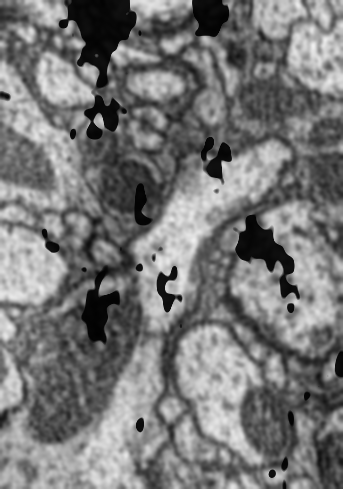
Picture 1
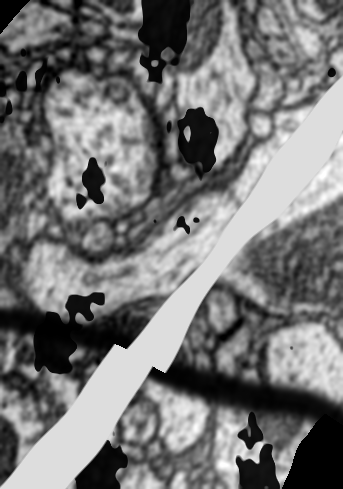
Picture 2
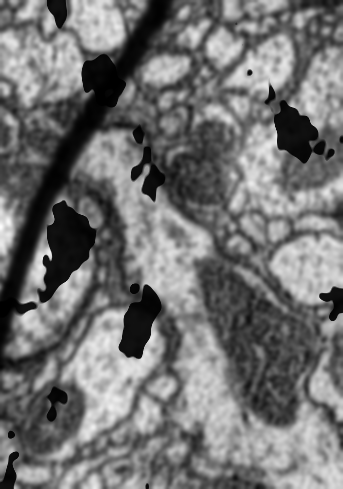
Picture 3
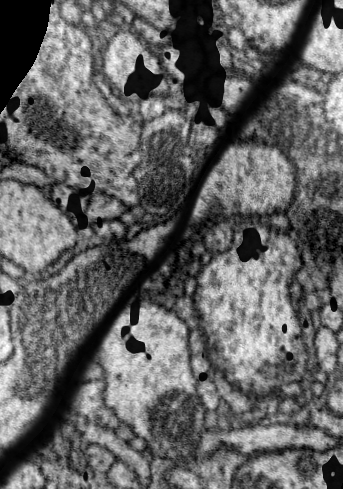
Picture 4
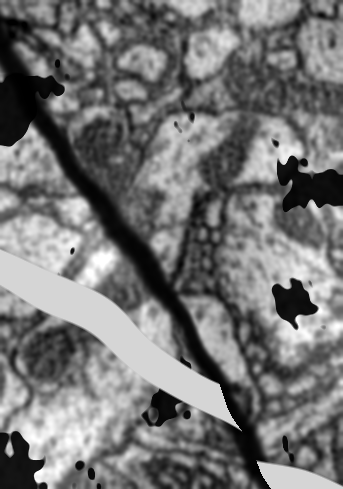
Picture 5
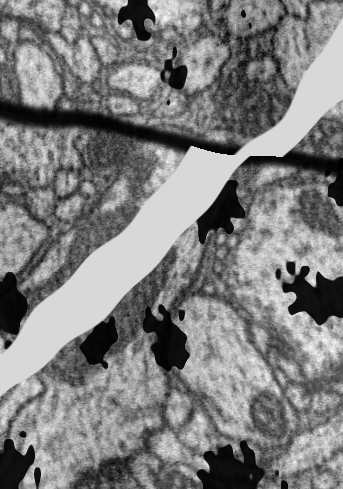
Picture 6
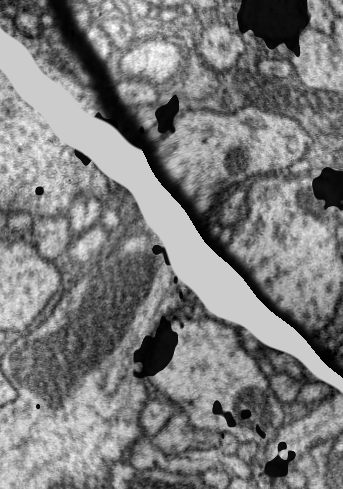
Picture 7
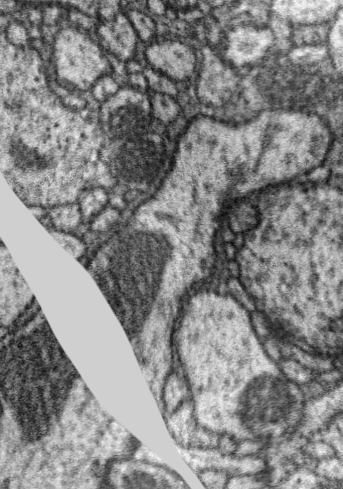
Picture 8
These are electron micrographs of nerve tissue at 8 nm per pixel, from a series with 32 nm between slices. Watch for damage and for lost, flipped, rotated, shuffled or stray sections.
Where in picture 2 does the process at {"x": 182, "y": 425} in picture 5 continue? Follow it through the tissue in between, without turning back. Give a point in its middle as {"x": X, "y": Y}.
{"x": 270, "y": 82}

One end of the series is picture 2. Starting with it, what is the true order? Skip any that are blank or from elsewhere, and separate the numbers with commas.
2, 1, 3, 4, 8, 7, 6, 5

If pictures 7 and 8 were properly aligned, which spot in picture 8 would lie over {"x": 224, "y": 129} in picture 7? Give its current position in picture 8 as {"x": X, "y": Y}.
{"x": 230, "y": 140}

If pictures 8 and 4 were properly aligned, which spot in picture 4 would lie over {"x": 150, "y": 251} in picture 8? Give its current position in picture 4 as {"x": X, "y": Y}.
{"x": 131, "y": 266}

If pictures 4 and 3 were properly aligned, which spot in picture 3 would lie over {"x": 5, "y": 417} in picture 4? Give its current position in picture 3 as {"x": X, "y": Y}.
{"x": 284, "y": 443}

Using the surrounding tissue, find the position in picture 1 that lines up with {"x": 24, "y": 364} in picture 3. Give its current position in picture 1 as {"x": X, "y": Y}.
{"x": 299, "y": 364}

